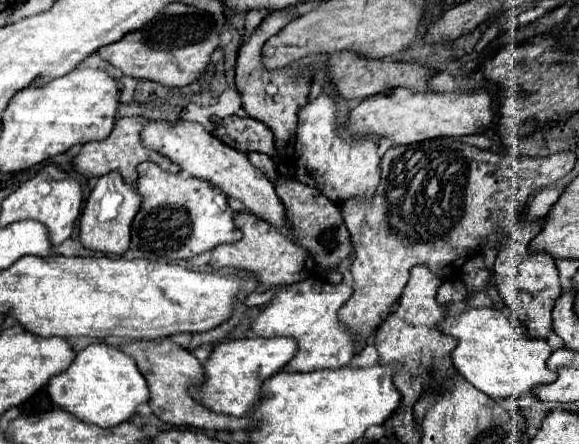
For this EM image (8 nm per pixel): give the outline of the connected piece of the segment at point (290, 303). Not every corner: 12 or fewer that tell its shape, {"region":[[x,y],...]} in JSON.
{"region":[[346,283],[280,287],[252,321],[258,337],[298,343],[288,373],[338,369],[356,343],[336,313]]}

